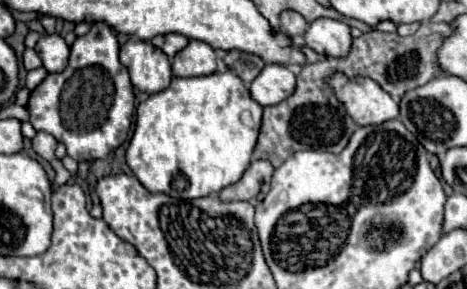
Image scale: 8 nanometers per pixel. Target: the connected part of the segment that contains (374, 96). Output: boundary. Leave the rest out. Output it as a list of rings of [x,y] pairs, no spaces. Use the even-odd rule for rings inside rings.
[[[334,73],[326,77],[326,83],[330,83],[336,99],[346,107],[346,113],[356,121],[356,125],[380,125],[398,117],[398,103],[382,91],[374,79]]]

